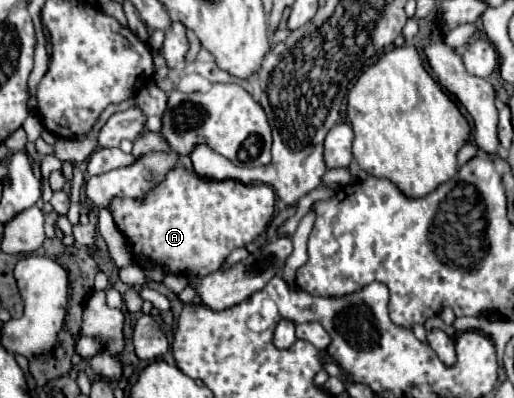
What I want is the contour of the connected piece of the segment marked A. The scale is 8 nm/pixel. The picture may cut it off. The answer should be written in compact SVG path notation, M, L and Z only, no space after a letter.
M184 167L172 169L168 177L144 199L114 199L110 211L114 215L116 227L124 233L128 245L132 247L134 261L160 263L168 273L196 273L200 277L210 275L222 267L226 257L238 249L254 241L270 223L274 213L276 195L270 185L244 185L234 179L212 181L200 177L196 173L188 173Z

